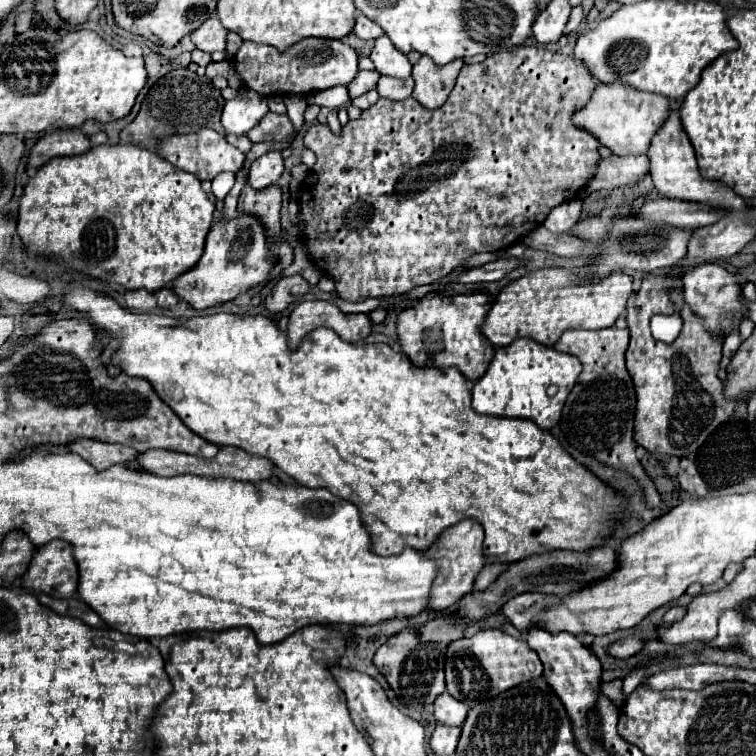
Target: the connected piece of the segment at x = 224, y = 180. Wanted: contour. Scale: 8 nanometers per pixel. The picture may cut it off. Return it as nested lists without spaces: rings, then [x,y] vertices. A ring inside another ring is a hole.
[[[219,174],[213,182],[213,194],[217,200],[223,200],[227,196],[227,192],[233,188],[235,184],[235,174]]]

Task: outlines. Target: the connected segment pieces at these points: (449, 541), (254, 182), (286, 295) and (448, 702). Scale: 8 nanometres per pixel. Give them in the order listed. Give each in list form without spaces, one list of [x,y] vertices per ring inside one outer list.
[[[471,520],[459,522],[455,526],[451,526],[449,530],[445,530],[439,538],[439,542],[435,542],[427,552],[427,558],[435,560],[439,566],[439,572],[433,580],[431,586],[431,602],[429,602],[429,610],[435,612],[443,612],[449,606],[453,606],[461,596],[465,596],[467,592],[473,590],[475,584],[475,576],[477,572],[483,568],[485,558],[483,558],[483,528]]]
[[[273,150],[265,156],[261,156],[259,160],[255,160],[249,168],[249,186],[253,186],[253,190],[263,190],[267,186],[273,186],[279,176],[283,174],[283,158],[281,152]]]
[[[299,274],[289,276],[289,278],[283,278],[283,280],[279,280],[279,282],[273,284],[271,292],[269,292],[267,298],[265,298],[265,308],[267,308],[271,314],[283,312],[283,310],[287,310],[291,304],[299,302],[307,292],[309,292],[309,284],[307,284],[307,280],[303,280]]]
[[[443,692],[437,700],[435,700],[435,718],[439,724],[445,726],[461,726],[467,718],[467,706],[455,698],[451,698],[451,694]]]

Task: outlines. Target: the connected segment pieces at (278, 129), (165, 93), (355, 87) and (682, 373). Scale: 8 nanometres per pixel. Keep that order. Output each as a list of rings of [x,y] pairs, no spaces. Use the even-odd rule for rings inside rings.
[[[265,114],[261,118],[261,122],[251,128],[247,132],[247,138],[257,144],[257,142],[267,142],[267,140],[275,140],[275,142],[283,142],[289,140],[293,134],[293,124],[285,114]]]
[[[187,68],[173,70],[159,78],[147,92],[137,118],[121,132],[123,144],[143,144],[149,138],[165,138],[171,134],[191,134],[201,128],[213,128],[225,136],[221,126],[221,110],[225,100],[207,76],[199,76]]]
[[[361,70],[361,72],[355,76],[355,80],[353,80],[351,84],[347,84],[349,96],[351,96],[351,98],[357,98],[357,96],[361,96],[361,94],[365,94],[365,92],[373,90],[373,88],[377,86],[379,76],[381,76],[381,74],[379,74],[379,72],[375,72],[375,70],[371,70],[371,72]]]
[[[647,276],[641,290],[633,296],[627,308],[627,324],[631,342],[627,348],[627,370],[633,378],[637,392],[635,410],[635,442],[651,454],[677,456],[695,452],[705,444],[709,434],[729,420],[737,402],[727,402],[723,396],[723,380],[719,380],[721,346],[685,304],[679,316],[683,318],[681,334],[673,344],[657,342],[649,332],[649,318],[655,314],[673,314],[675,306],[669,300],[667,286],[673,284],[671,276]]]

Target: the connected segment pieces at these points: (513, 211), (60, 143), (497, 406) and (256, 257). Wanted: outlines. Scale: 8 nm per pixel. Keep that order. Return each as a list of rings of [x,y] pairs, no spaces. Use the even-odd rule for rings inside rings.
[[[517,46],[515,50],[503,50],[487,56],[481,64],[465,64],[459,72],[457,84],[451,90],[447,102],[437,110],[423,108],[415,98],[405,98],[401,102],[379,98],[379,102],[367,108],[359,120],[349,120],[341,134],[333,134],[327,124],[313,124],[305,134],[305,146],[315,152],[317,162],[303,180],[299,190],[299,214],[303,222],[303,246],[309,254],[309,260],[319,268],[325,276],[335,282],[335,292],[341,300],[359,302],[367,298],[383,298],[405,294],[411,288],[437,282],[451,274],[463,260],[479,252],[499,252],[517,242],[521,242],[529,232],[537,230],[545,216],[575,196],[579,196],[581,188],[593,178],[597,160],[599,160],[599,140],[585,130],[579,130],[571,124],[571,114],[587,104],[595,90],[595,78],[587,72],[587,68],[571,56],[553,54],[545,48],[537,46]]]
[[[53,130],[43,134],[29,152],[27,170],[29,174],[41,168],[55,156],[77,156],[91,148],[91,142],[79,130]]]
[[[519,338],[511,346],[499,348],[485,376],[473,384],[473,410],[487,416],[531,420],[541,430],[551,430],[559,422],[563,404],[579,374],[581,362],[575,356]]]
[[[241,214],[237,220],[217,220],[207,236],[201,260],[191,270],[175,278],[173,292],[195,310],[231,302],[239,294],[247,292],[267,278],[273,268],[273,262],[267,260],[267,252],[269,242],[265,236],[265,228],[255,216]]]

